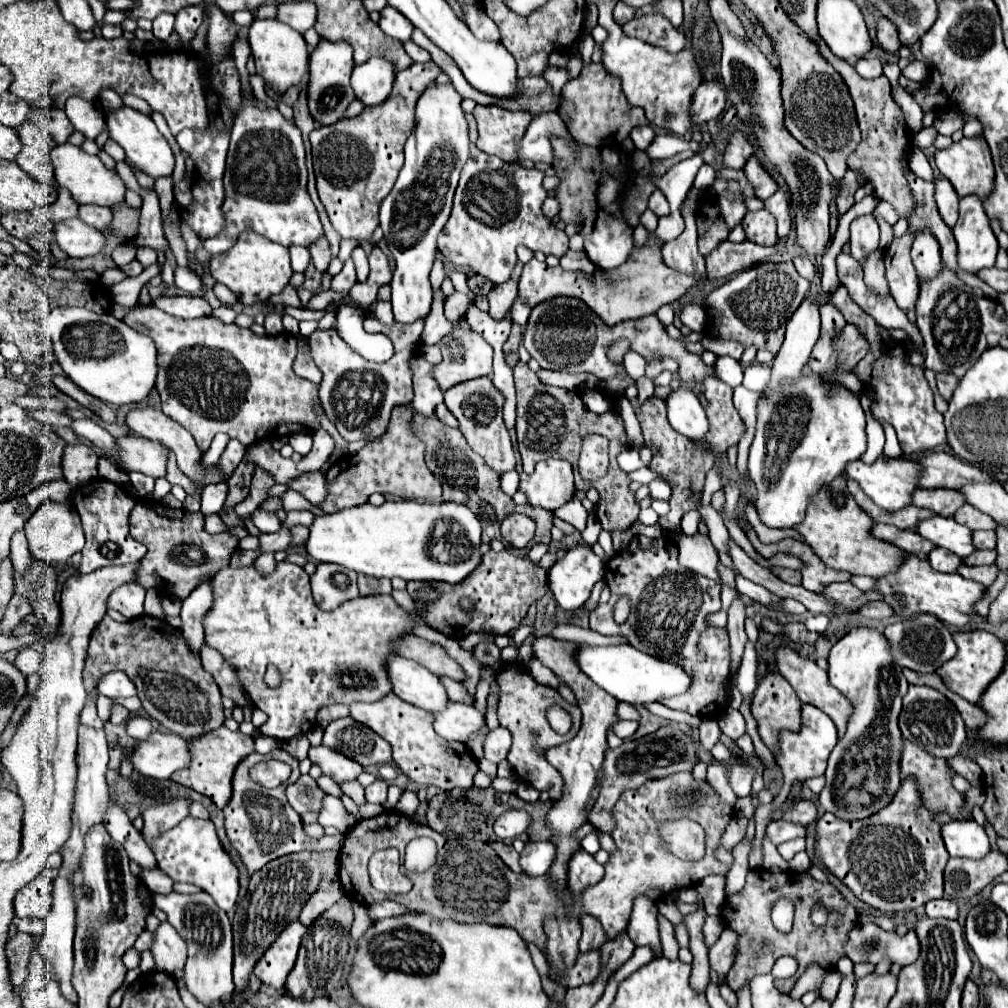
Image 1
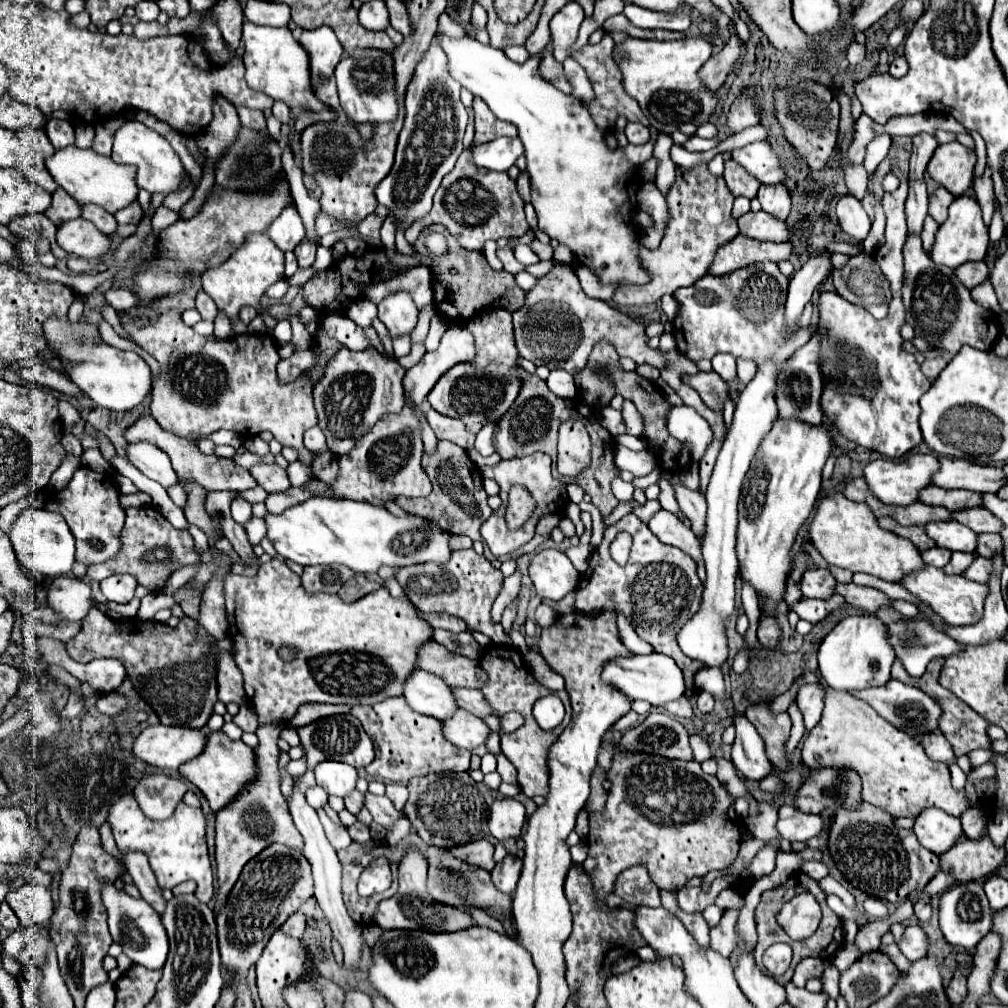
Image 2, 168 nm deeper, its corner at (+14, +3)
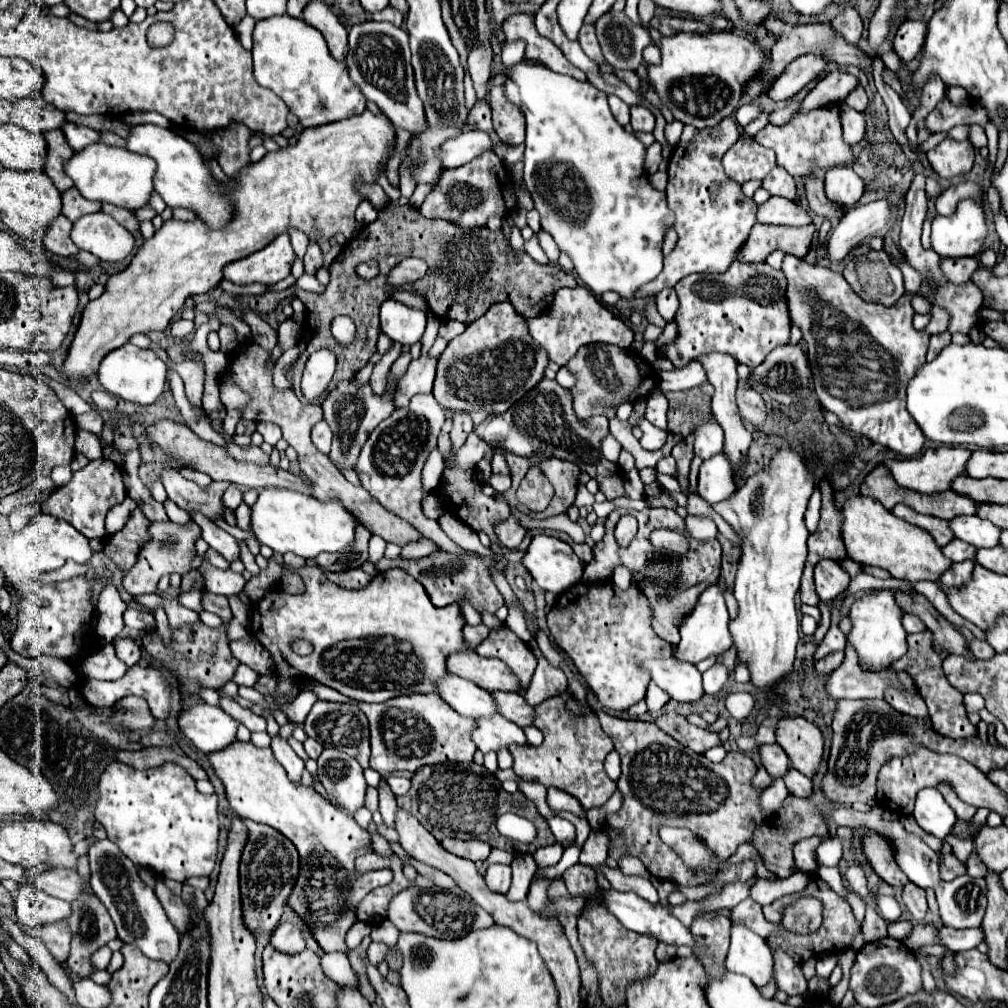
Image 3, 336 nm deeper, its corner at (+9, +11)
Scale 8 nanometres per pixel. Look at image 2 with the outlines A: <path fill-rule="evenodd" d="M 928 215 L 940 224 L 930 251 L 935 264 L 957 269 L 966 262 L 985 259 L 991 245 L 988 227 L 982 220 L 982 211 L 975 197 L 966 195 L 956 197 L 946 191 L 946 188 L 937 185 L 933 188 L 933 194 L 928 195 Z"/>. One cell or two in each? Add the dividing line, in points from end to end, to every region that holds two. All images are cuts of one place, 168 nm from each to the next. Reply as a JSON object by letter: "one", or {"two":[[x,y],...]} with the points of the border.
{"A":{"two":[[956,197],[948,206],[947,217],[942,224]]}}

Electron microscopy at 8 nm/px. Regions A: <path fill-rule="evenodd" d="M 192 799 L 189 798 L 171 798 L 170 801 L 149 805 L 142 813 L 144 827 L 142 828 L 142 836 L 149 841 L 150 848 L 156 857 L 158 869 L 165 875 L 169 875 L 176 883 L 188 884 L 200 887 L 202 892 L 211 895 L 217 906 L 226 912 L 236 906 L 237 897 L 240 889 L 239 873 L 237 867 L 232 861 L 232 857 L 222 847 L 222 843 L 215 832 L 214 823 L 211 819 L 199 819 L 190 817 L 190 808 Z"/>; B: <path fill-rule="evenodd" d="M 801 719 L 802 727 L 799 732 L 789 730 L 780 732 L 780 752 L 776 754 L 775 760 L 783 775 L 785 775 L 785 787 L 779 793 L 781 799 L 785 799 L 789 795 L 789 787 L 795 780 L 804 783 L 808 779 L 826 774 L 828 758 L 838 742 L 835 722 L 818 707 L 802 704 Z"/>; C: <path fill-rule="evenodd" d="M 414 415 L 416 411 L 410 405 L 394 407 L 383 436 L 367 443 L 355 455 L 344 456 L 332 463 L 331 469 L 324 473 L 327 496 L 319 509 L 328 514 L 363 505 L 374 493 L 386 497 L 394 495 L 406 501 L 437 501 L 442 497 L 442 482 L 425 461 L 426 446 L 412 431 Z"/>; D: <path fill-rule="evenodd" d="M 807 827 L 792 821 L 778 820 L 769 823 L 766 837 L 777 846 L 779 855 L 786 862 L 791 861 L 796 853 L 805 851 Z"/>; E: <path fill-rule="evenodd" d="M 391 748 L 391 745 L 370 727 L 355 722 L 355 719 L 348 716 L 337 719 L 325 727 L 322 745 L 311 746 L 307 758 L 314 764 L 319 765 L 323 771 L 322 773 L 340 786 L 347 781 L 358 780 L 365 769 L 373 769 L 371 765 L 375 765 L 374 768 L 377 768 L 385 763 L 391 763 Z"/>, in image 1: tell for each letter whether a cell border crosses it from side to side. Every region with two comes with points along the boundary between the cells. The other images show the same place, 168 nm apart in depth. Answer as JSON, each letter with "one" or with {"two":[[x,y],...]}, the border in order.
{"A":{"two":[[189,816],[186,816],[168,830],[160,832],[149,841]]},"B":"one","C":"one","D":{"two":[[804,838],[795,837],[776,845]]},"E":{"two":[[322,745],[324,744],[341,752],[365,768]]}}

